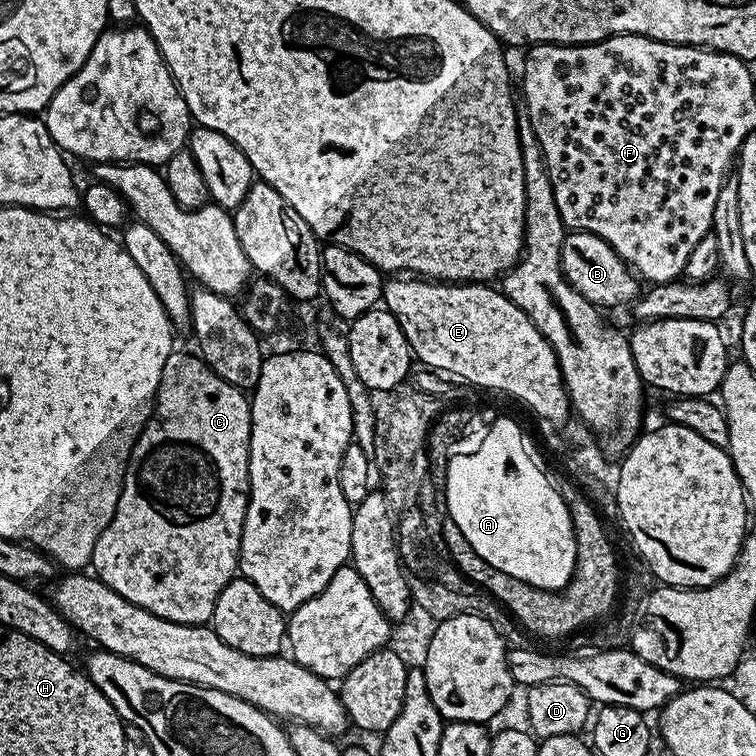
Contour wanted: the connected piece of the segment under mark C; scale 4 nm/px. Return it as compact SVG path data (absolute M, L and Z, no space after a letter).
M174 350L170 358L166 358L166 366L162 366L162 378L156 391L154 414L146 422L142 434L128 459L128 469L124 471L122 494L118 498L118 510L114 510L114 518L110 518L110 526L102 530L98 542L94 546L91 571L110 590L114 590L122 598L150 610L163 620L175 624L207 625L214 614L214 606L218 602L218 594L234 579L240 563L240 539L244 533L244 519L248 509L248 451L250 450L250 430L252 429L252 406L249 397L241 389L230 386L214 370L210 370L199 355L191 356L188 352Z

